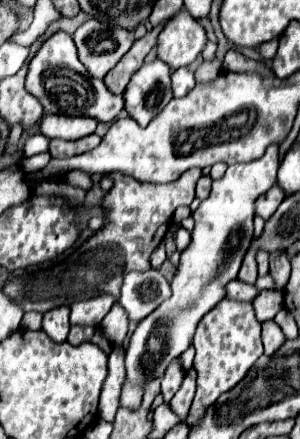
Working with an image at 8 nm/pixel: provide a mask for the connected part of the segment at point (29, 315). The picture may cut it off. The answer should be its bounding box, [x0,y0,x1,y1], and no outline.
[22,312,42,330]

